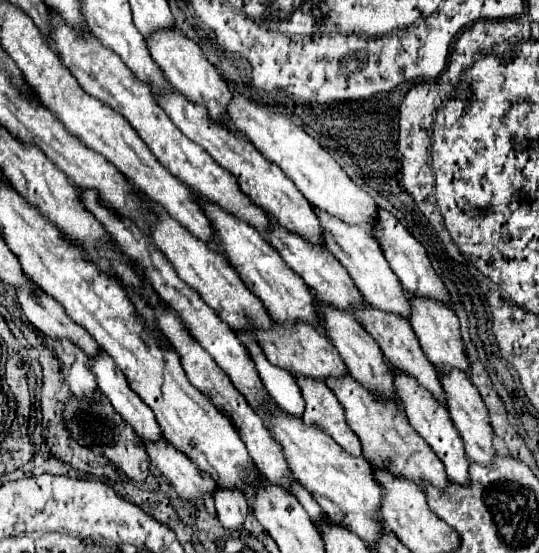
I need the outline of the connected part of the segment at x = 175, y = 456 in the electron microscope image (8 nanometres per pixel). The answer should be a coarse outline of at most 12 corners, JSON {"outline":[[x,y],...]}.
{"outline":[[142,440],[150,462],[182,500],[202,502],[216,482],[184,452]]}

